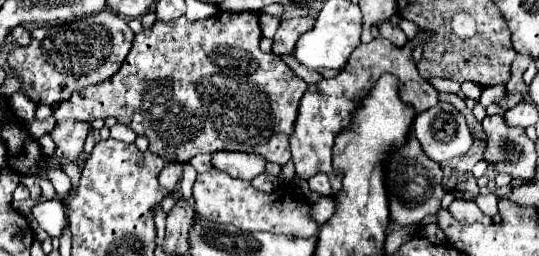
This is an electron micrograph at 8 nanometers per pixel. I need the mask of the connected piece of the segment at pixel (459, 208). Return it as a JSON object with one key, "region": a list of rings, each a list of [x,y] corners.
{"region":[[[454,199],[448,209],[450,209],[450,213],[452,213],[458,221],[462,221],[462,223],[482,223],[482,225],[494,223],[492,217],[484,215],[484,213],[478,209],[478,205],[476,205],[474,201],[460,201],[460,199]]]}

